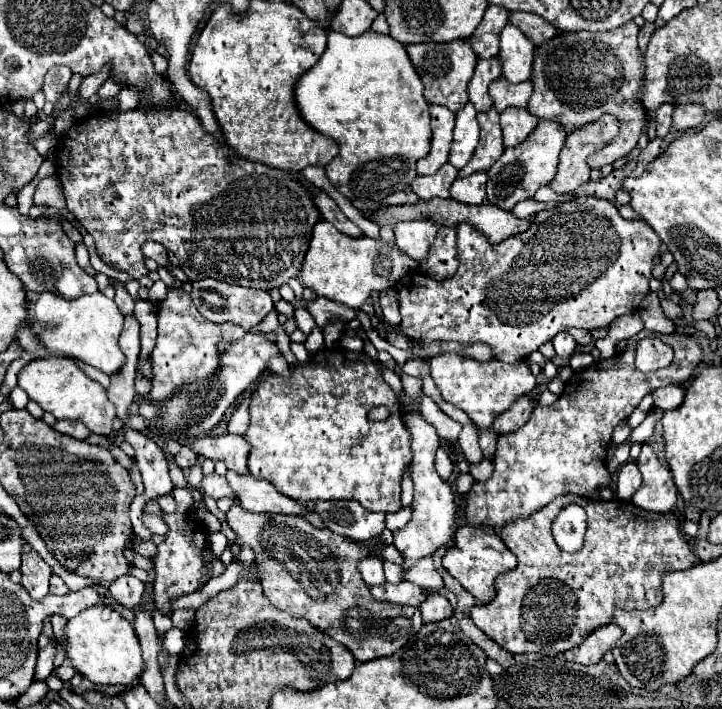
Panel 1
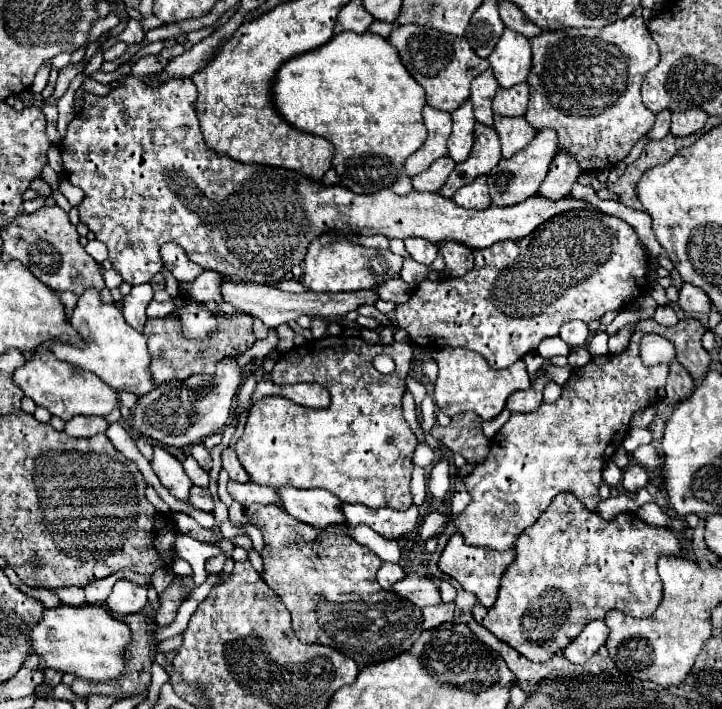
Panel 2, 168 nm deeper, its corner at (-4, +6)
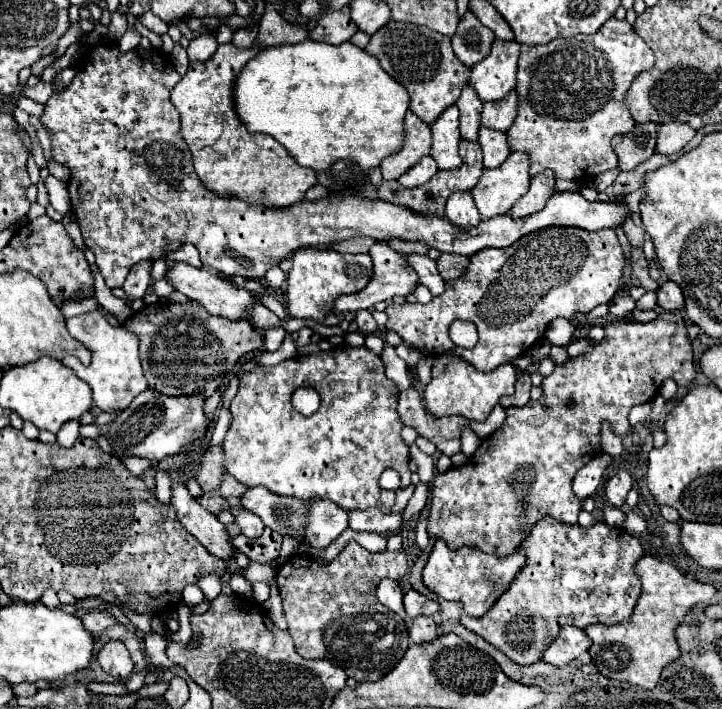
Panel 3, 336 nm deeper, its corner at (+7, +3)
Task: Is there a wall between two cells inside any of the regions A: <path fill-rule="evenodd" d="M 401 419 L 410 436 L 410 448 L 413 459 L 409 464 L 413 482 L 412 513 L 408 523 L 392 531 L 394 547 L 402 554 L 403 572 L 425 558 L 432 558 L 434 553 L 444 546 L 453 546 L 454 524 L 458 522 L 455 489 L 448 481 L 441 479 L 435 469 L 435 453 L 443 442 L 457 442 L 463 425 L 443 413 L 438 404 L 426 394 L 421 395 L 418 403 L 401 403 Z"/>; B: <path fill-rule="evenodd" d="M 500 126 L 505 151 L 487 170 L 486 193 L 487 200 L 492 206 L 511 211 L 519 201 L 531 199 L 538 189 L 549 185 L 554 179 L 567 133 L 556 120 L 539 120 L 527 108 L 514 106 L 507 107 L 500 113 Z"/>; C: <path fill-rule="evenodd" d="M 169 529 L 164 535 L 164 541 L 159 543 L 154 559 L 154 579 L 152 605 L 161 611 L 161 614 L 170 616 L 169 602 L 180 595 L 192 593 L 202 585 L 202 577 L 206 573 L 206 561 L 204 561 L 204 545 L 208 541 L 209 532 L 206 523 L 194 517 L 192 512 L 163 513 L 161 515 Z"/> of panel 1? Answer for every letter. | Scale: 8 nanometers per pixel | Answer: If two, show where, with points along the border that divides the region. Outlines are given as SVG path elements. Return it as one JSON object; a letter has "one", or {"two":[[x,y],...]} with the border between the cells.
{"A":{"two":[[417,403],[416,407],[443,441]]},"B":{"two":[[539,120],[531,133],[521,142],[505,148]]},"C":"one"}

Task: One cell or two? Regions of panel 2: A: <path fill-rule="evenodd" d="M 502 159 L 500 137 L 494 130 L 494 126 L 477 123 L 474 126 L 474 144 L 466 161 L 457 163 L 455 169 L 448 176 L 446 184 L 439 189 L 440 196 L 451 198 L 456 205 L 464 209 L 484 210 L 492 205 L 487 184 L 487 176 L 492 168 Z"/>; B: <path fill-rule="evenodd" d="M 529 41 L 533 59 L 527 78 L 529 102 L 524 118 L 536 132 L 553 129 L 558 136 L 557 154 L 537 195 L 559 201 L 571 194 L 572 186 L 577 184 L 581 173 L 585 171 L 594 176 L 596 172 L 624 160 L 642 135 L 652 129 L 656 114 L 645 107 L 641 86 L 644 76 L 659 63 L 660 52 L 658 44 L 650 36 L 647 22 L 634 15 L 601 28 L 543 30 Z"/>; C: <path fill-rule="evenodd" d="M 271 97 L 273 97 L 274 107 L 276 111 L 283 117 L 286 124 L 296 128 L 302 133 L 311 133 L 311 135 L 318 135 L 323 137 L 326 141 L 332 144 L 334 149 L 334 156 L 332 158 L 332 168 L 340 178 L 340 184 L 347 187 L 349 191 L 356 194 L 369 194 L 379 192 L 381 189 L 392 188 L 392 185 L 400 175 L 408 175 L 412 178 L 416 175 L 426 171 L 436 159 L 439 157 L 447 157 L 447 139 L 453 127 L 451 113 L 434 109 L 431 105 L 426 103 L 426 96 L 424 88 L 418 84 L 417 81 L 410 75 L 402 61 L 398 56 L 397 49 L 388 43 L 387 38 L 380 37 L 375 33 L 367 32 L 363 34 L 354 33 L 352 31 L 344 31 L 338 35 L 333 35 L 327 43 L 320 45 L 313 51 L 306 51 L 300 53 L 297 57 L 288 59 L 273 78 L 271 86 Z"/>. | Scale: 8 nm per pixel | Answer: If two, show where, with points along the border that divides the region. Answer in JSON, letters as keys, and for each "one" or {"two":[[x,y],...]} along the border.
{"A":{"two":[[486,176],[481,175],[474,178],[467,184],[464,184],[450,197]]},"B":{"two":[[557,153],[560,151],[567,152],[583,171]]},"C":{"two":[[427,104],[421,111],[426,138],[403,163],[403,173]]}}

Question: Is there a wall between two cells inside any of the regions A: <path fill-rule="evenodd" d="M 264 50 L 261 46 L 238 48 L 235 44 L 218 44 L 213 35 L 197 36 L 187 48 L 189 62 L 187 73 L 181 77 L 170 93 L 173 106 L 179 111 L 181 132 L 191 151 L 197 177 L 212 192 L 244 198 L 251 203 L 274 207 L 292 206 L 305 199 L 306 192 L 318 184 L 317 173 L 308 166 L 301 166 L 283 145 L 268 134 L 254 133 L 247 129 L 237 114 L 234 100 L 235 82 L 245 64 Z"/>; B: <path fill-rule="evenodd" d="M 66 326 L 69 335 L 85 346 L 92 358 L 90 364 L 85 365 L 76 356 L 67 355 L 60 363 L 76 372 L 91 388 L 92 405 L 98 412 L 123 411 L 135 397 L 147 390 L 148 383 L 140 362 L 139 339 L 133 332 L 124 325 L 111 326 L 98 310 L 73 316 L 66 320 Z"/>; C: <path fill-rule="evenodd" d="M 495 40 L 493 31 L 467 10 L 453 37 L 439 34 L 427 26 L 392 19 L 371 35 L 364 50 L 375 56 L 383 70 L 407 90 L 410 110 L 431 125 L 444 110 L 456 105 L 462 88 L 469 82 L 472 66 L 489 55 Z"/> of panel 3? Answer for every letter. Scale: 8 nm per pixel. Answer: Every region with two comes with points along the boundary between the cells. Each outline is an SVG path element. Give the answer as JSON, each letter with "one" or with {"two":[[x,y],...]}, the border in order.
{"A":{"two":[[219,46],[209,59],[191,63]]},"B":"one","C":{"two":[[451,37],[452,50],[470,68]]}}

